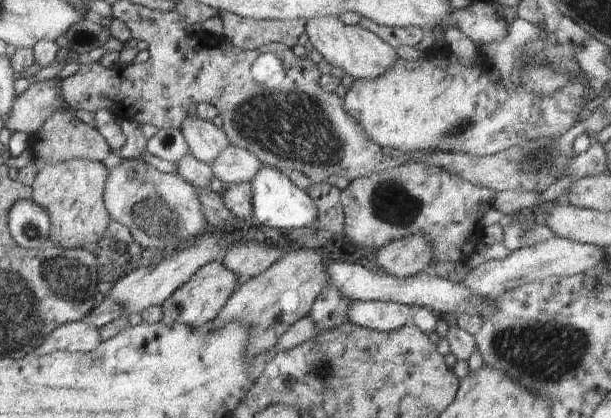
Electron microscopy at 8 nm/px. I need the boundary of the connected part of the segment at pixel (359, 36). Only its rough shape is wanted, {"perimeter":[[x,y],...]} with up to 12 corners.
{"perimeter":[[314,17],[305,32],[332,66],[355,80],[380,76],[398,58],[360,23]]}

